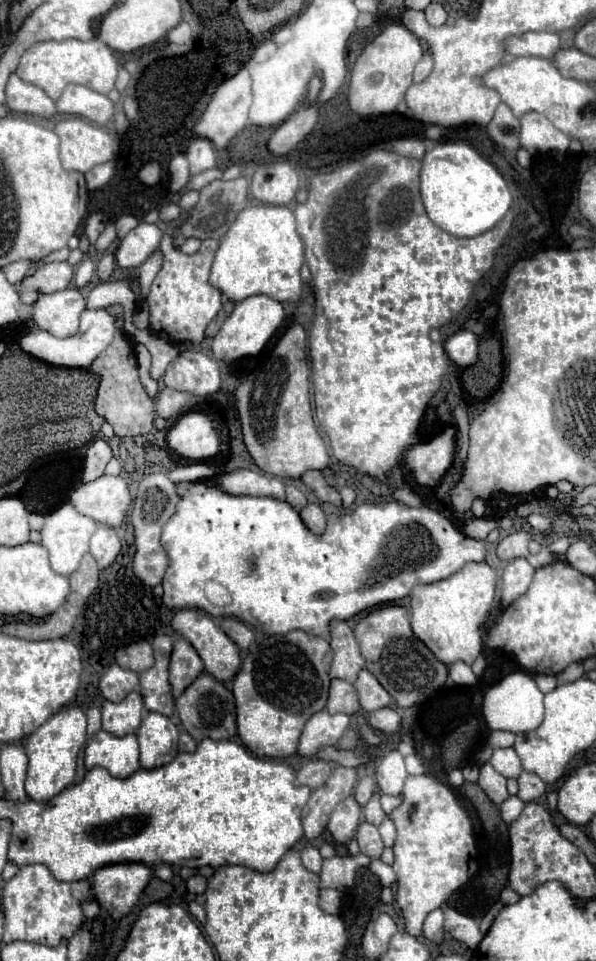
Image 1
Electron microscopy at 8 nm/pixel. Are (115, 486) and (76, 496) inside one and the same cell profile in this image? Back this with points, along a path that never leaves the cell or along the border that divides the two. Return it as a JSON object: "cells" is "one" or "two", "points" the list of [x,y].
{"cells":"one","points":[[96,491]]}

